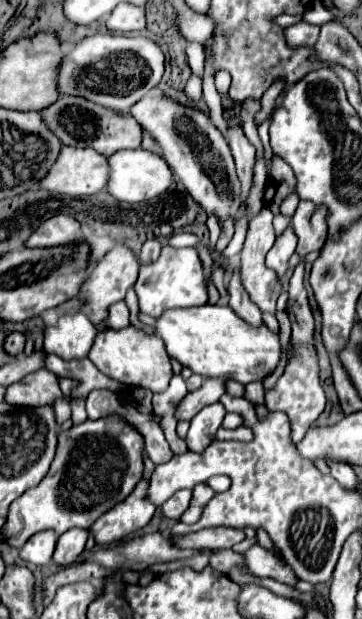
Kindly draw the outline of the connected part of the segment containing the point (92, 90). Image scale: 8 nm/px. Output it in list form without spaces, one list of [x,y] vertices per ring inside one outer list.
[[[94,34],[84,38],[66,54],[60,70],[60,92],[84,96],[106,108],[128,112],[142,96],[154,90],[164,74],[162,48],[144,36],[120,36],[120,34]]]

